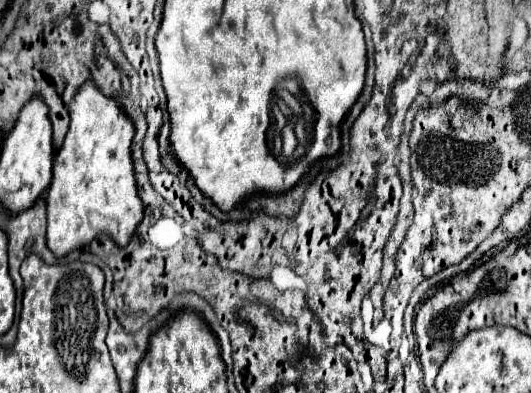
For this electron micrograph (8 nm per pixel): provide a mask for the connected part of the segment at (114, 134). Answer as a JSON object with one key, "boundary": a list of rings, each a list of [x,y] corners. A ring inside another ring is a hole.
{"boundary":[[[85,82],[71,100],[71,124],[63,146],[55,154],[53,180],[47,188],[47,248],[55,256],[65,256],[77,248],[87,246],[99,234],[111,236],[117,246],[127,246],[143,220],[143,202],[137,194],[135,168],[131,160],[131,142],[135,138],[135,126],[131,118],[121,110],[115,98],[105,96],[93,82]]]}

